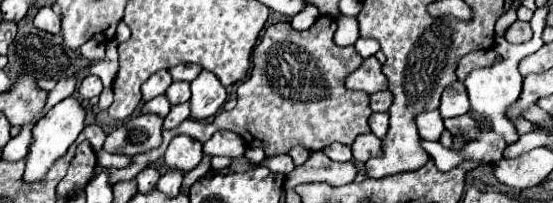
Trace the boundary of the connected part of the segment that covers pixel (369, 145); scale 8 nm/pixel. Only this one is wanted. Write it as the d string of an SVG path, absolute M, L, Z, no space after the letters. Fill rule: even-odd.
M362 134L354 140L352 148L352 156L358 162L366 162L372 156L380 156L382 148L380 148L380 138L376 138L374 134Z

